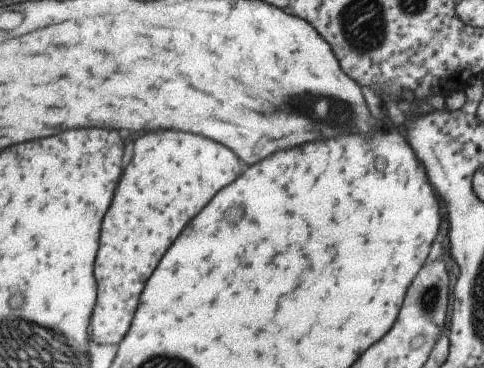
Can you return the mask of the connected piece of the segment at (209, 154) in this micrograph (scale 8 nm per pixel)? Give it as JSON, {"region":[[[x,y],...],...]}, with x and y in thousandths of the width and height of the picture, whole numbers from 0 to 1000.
{"region":[[[360,353],[306,359],[277,380],[273,402],[273,424],[252,462],[231,554],[211,598],[202,685],[190,734],[198,761],[198,815],[186,853],[182,913],[198,935],[242,938],[252,924],[252,913],[269,891],[298,766],[314,745],[339,685],[351,674],[376,620],[397,598],[397,587],[405,587],[455,511],[488,489],[488,478],[496,473],[496,435],[467,397],[401,364]]]}

